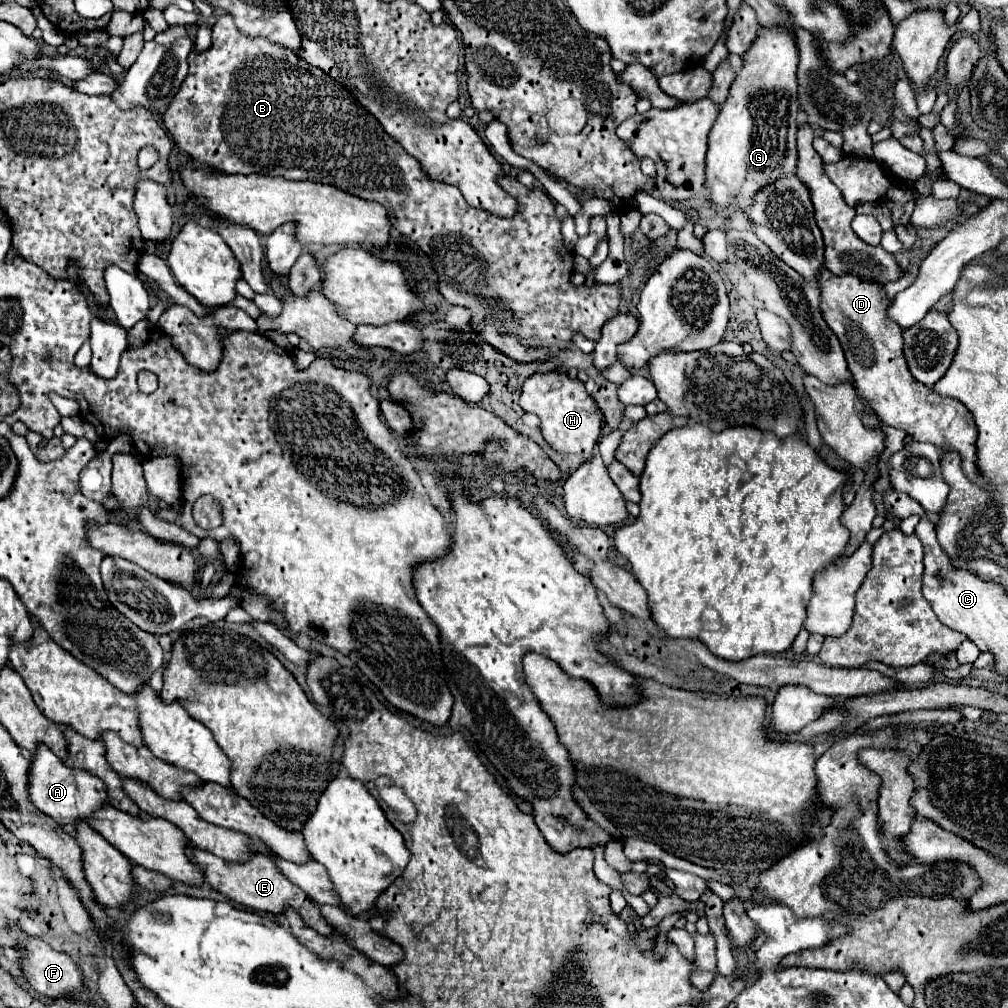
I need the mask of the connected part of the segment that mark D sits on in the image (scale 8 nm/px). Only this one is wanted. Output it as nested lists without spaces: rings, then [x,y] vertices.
[[[828,271],[820,273],[818,283],[822,289],[822,315],[840,339],[858,397],[884,425],[902,429],[912,435],[914,441],[932,443],[942,451],[956,451],[962,457],[966,477],[982,487],[988,487],[988,481],[976,463],[978,429],[972,413],[958,399],[942,397],[934,389],[914,381],[902,353],[902,329],[886,317],[890,301],[884,299],[884,289],[854,275],[838,277]]]

